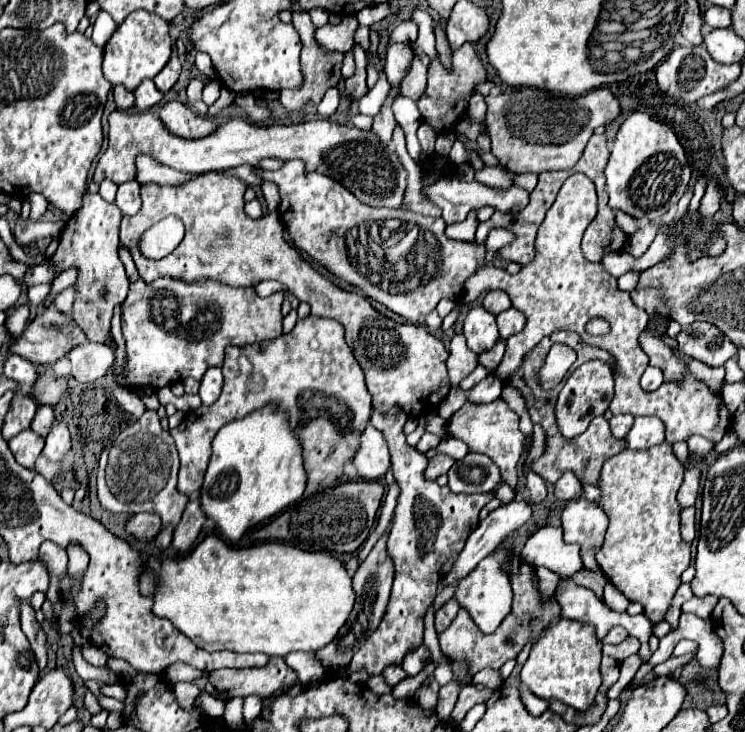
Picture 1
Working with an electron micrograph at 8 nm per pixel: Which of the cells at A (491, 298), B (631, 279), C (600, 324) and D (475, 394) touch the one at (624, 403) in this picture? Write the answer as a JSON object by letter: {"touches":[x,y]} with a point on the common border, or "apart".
{"A":{"touches":[503,291]},"B":{"touches":[622,289]},"C":{"touches":[597,335]},"D":{"touches":[498,378]}}

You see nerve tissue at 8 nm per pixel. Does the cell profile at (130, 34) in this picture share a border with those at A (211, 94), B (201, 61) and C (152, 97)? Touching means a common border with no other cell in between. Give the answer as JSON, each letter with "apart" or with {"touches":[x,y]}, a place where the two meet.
{"A":"apart","B":"apart","C":{"touches":[141,82]}}

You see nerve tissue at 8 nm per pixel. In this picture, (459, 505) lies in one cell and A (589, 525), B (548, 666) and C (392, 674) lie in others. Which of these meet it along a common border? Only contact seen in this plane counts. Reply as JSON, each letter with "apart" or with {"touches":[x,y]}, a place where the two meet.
{"A":"apart","B":"apart","C":{"touches":[387,666]}}

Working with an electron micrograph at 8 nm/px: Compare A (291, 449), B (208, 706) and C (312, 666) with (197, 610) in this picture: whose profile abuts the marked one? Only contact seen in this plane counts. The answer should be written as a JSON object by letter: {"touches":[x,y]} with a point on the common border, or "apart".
{"A":{"touches":[225,540]},"B":"apart","C":{"touches":[301,651]}}

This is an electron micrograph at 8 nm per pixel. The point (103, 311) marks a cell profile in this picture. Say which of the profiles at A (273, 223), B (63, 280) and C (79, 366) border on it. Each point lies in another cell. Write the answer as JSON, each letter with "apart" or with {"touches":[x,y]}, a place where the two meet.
{"A":{"touches":[118,229]},"B":{"touches":[70,267]},"C":{"touches":[95,341]}}

